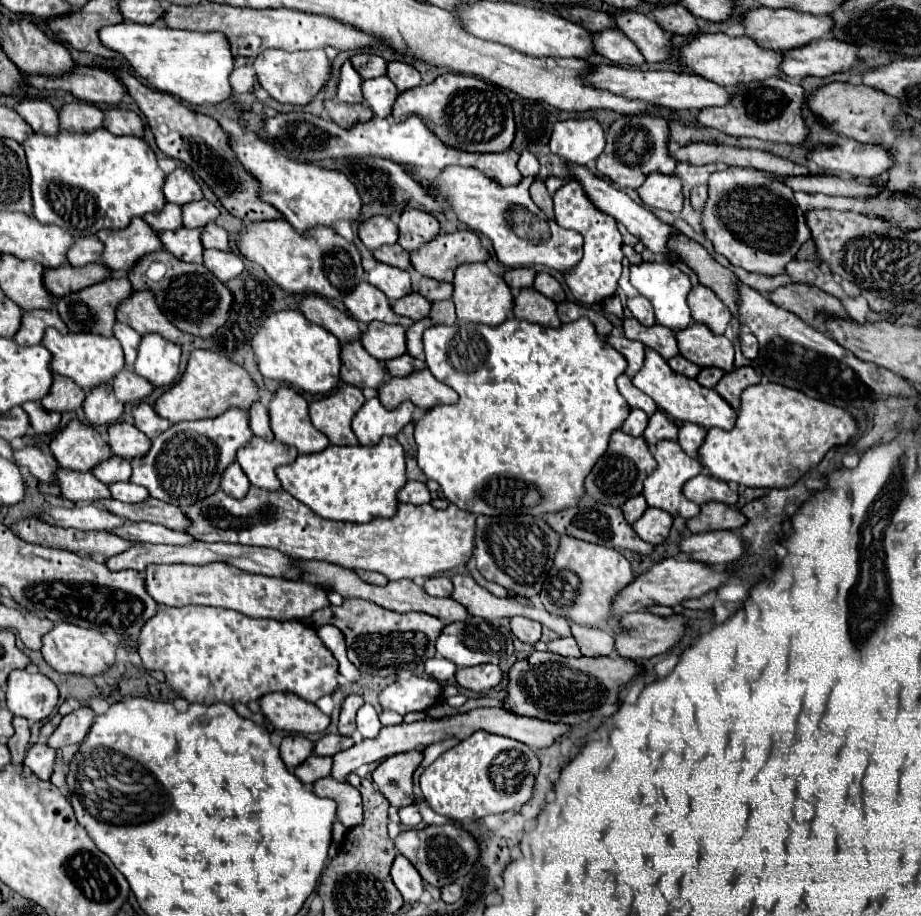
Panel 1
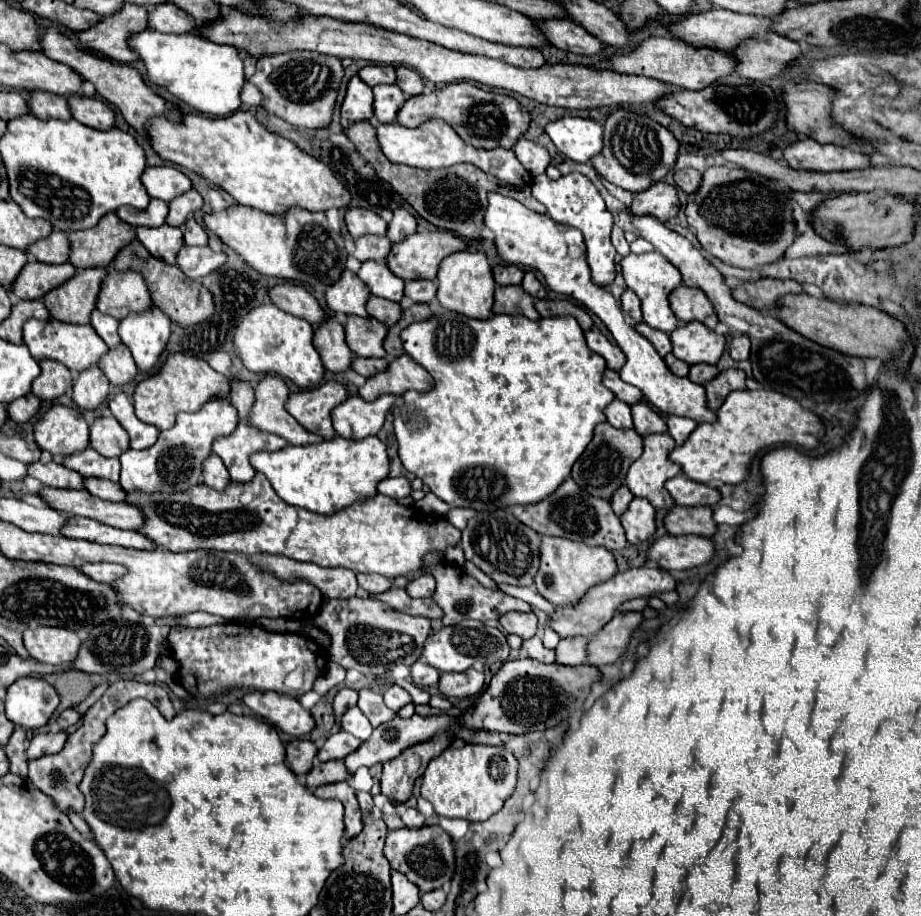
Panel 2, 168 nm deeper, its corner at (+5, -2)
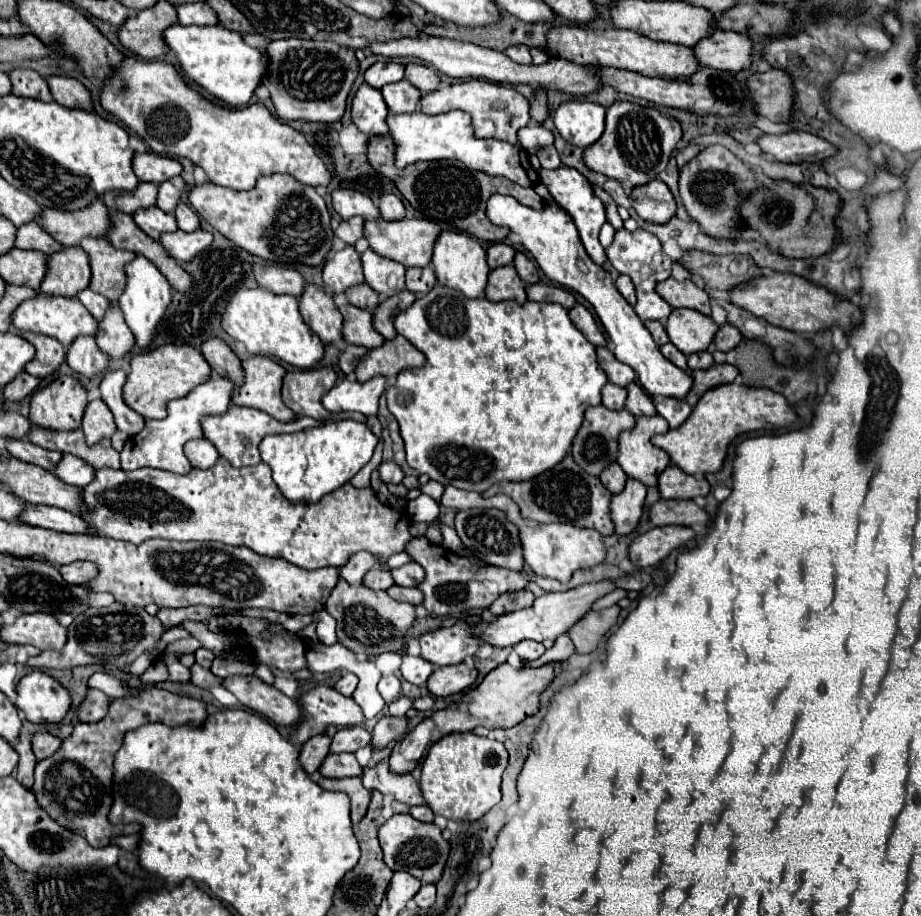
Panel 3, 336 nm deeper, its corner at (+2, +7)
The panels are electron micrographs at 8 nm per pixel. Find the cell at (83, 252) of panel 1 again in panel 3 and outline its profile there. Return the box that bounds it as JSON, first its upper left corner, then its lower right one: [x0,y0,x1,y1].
[16,222,62,254]

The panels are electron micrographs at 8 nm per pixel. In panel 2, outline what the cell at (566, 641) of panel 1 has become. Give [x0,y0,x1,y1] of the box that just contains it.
[523,637,555,663]

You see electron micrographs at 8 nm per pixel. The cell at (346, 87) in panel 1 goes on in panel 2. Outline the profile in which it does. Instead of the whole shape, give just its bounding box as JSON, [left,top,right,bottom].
[341,75,373,123]

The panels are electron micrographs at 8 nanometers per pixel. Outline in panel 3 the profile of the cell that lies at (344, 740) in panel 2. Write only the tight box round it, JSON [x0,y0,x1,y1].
[330,726,372,754]

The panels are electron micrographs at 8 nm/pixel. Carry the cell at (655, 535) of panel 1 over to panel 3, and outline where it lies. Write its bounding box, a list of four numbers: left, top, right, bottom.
[610,478,646,534]

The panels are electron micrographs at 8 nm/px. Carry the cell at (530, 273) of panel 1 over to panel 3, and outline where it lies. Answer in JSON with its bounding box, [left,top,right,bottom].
[486,242,516,270]

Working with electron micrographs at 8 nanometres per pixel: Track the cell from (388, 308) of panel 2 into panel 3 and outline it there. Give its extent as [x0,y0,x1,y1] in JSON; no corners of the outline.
[346,282,380,312]

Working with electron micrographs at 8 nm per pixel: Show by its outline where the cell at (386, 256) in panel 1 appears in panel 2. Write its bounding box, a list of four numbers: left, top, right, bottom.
[353,235,391,261]

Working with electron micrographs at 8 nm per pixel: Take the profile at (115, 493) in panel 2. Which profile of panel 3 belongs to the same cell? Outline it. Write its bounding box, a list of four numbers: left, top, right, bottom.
[54,454,94,486]

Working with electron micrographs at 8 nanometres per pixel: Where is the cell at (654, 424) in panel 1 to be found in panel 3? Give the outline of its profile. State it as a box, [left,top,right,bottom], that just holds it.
[626,382,656,418]

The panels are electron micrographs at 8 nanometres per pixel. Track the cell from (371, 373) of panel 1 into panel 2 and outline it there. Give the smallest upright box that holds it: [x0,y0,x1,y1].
[313,317,355,373]

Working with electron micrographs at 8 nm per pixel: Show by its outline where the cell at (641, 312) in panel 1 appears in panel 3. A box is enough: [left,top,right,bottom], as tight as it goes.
[616,276,636,304]

